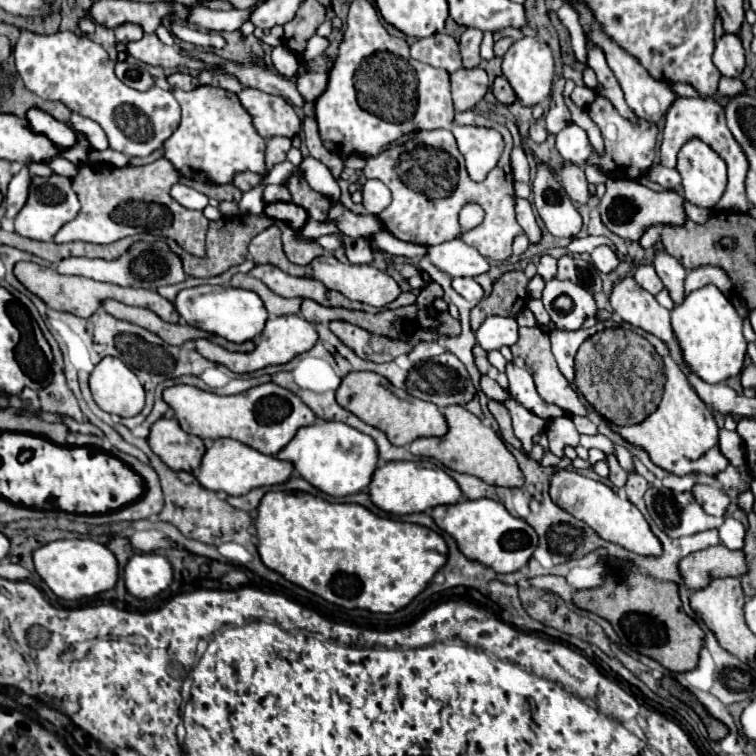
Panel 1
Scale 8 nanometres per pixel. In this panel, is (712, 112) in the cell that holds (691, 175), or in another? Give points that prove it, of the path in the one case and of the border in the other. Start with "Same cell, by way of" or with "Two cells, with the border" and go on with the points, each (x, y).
Two cells, with the border (675, 169), (680, 148), (692, 138), (699, 138), (702, 142), (705, 142), (724, 160), (727, 166), (727, 186), (714, 211)

